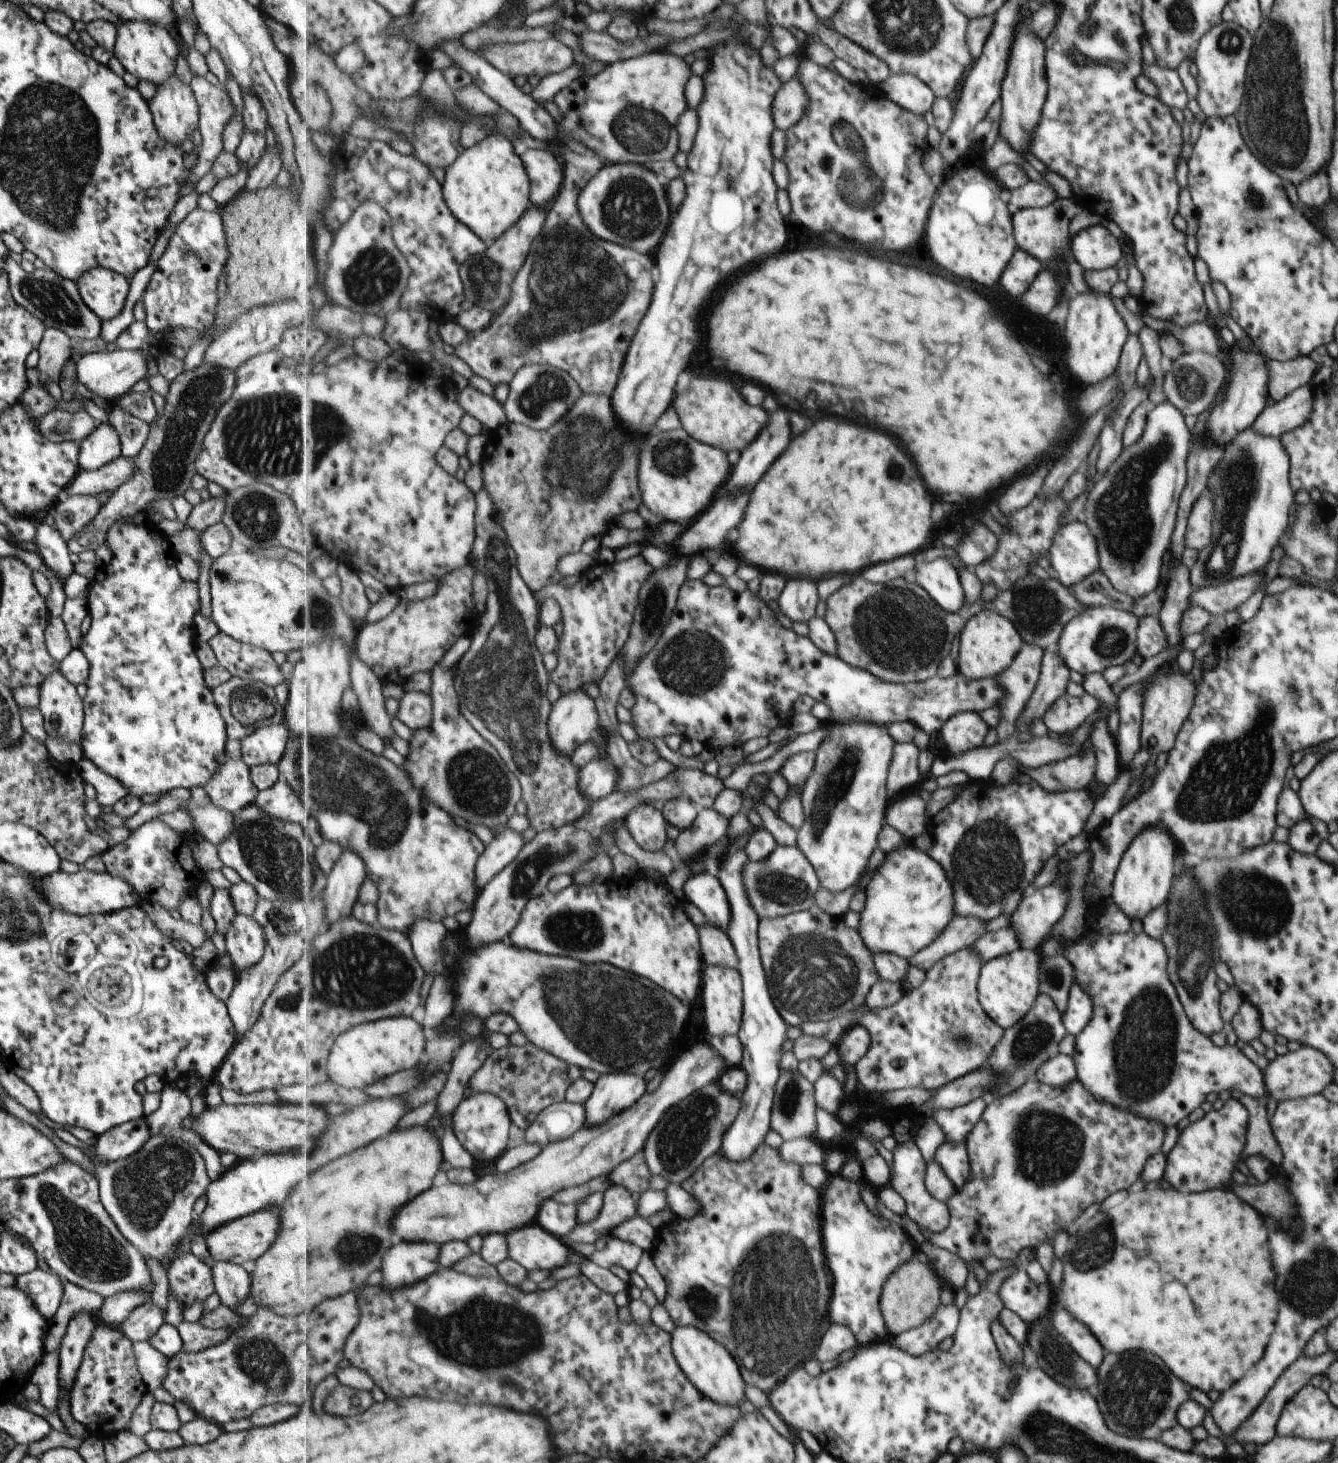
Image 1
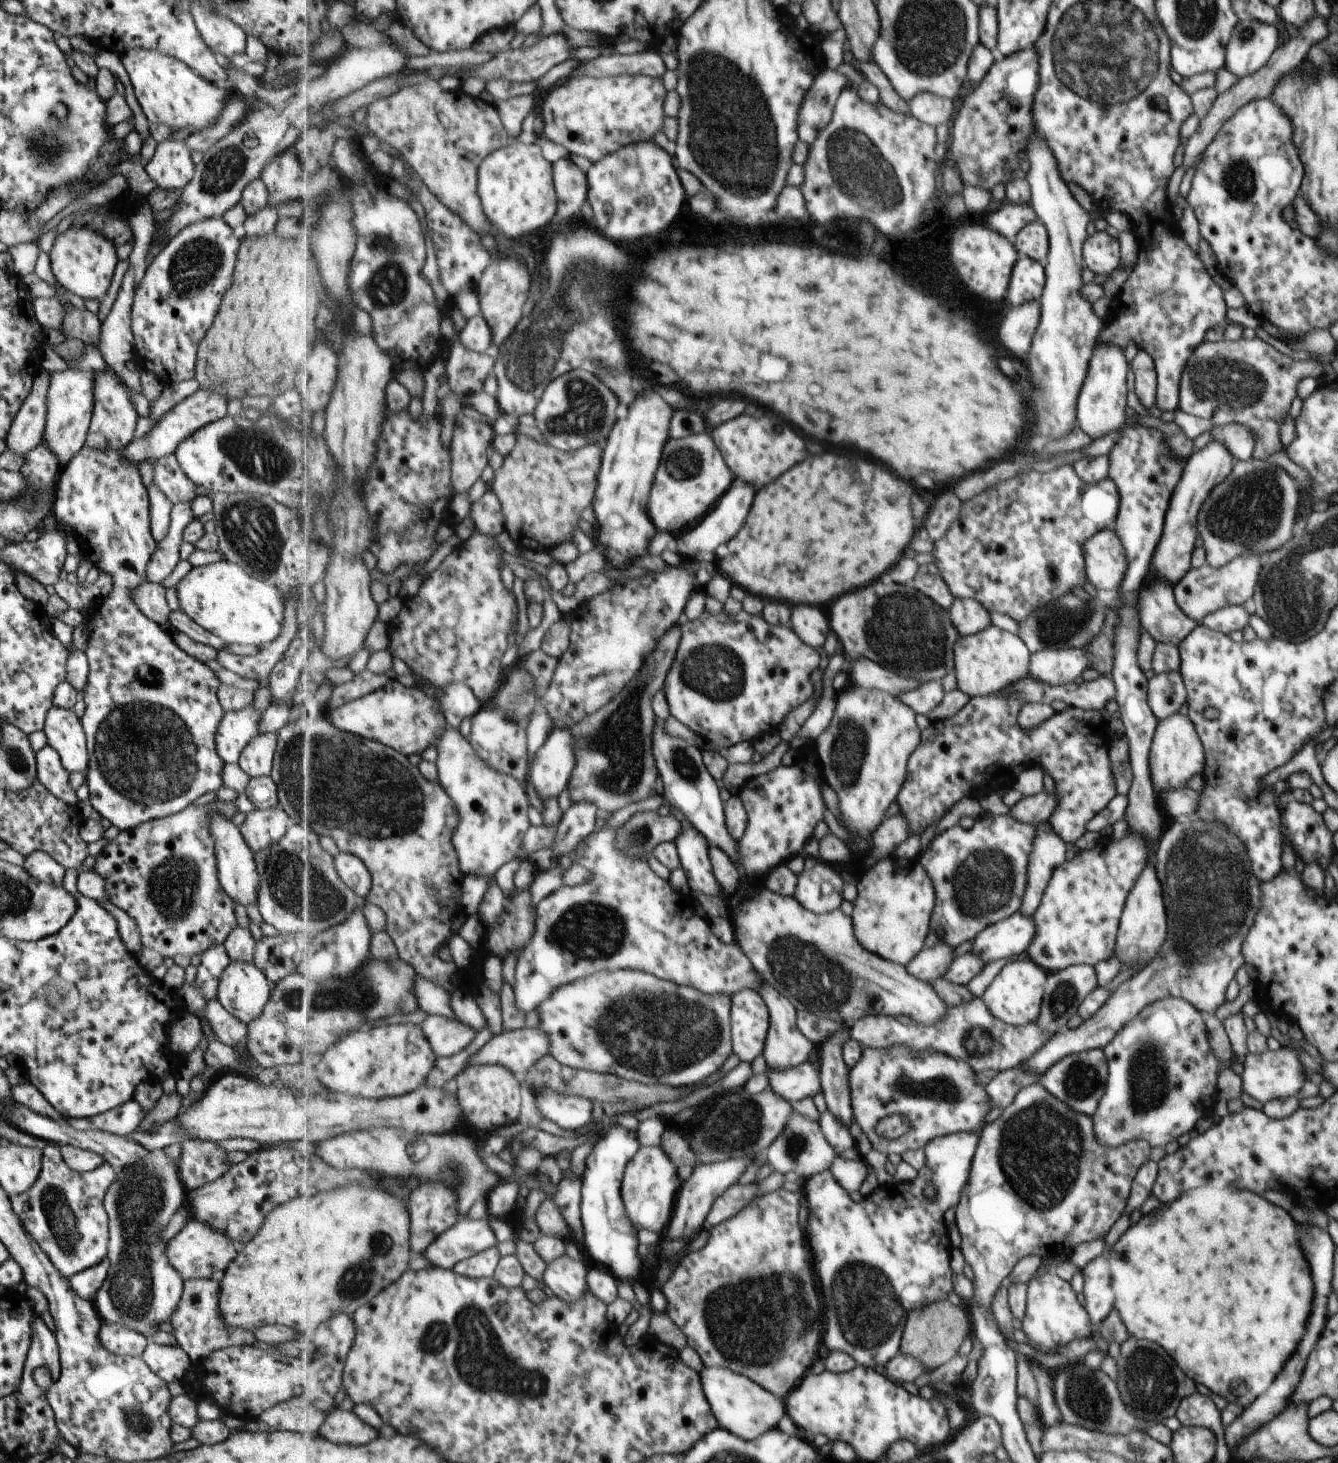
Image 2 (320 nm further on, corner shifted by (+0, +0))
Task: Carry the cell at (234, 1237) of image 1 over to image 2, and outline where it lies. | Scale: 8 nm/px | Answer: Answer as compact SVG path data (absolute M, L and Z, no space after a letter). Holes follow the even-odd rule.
M189 1218L189 1220L165 1243L165 1252L169 1264L182 1278L211 1279L220 1275L227 1265L234 1260L238 1248L220 1232L214 1231L209 1225Z

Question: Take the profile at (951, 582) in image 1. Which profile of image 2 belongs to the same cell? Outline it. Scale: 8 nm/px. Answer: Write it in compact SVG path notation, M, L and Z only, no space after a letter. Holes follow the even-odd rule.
M955 599L949 614L960 636L977 634L990 624L986 608L973 599Z

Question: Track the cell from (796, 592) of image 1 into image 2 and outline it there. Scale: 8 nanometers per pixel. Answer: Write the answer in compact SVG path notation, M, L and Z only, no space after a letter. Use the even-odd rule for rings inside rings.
M795 606L791 627L805 644L819 650L825 646L829 632L833 631L830 617L815 606Z

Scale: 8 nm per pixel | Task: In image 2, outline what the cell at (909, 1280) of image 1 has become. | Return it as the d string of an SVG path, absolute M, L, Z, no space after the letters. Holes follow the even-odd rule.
M949 1299L930 1304L926 1309L911 1311L904 1330L900 1352L914 1356L927 1370L937 1370L955 1358L967 1332L971 1332L965 1310L955 1306Z

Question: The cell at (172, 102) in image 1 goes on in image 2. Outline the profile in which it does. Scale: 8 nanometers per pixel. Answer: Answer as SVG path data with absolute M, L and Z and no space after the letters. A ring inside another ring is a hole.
M162 140L145 164L144 170L151 182L161 190L181 190L194 173L194 164L184 140Z

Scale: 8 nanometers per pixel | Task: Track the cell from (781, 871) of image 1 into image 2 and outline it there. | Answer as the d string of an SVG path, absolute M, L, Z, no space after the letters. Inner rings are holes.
M820 859L811 870L799 875L794 897L805 908L824 915L841 908L845 885L841 870Z

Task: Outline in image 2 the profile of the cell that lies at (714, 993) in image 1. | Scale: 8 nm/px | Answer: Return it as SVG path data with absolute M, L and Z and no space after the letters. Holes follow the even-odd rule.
M743 989L732 996L732 1041L734 1054L753 1065L764 1054L771 1024L768 1004L755 989Z

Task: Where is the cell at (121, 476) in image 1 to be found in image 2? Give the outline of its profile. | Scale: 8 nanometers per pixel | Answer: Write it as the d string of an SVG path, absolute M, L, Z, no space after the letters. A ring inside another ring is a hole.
M173 454L158 458L153 466L152 482L172 505L191 503L196 496L195 485L183 474Z

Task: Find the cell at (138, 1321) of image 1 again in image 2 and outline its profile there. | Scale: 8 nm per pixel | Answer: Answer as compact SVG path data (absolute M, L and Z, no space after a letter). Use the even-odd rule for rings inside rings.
M101 1322L98 1339L110 1353L125 1357L139 1357L149 1341L141 1333L121 1326L119 1322Z

